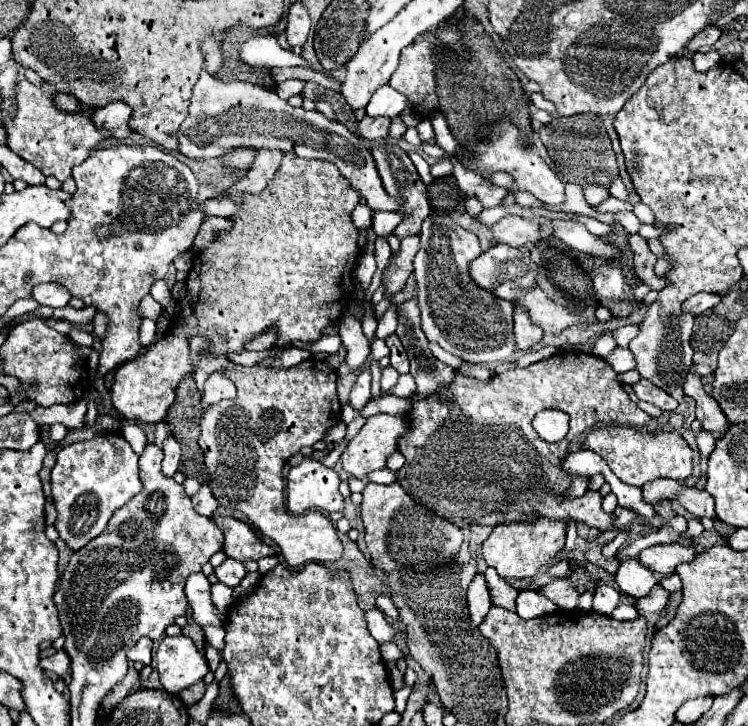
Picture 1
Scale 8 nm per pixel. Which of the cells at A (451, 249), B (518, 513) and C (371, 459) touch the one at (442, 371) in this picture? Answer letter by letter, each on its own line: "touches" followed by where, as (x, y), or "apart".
A: touches (421, 318)
B: touches (436, 389)
C: apart

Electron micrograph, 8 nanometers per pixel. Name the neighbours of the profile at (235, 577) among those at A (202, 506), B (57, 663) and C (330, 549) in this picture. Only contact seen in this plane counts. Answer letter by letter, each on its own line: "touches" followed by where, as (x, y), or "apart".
A: apart
B: apart
C: apart

